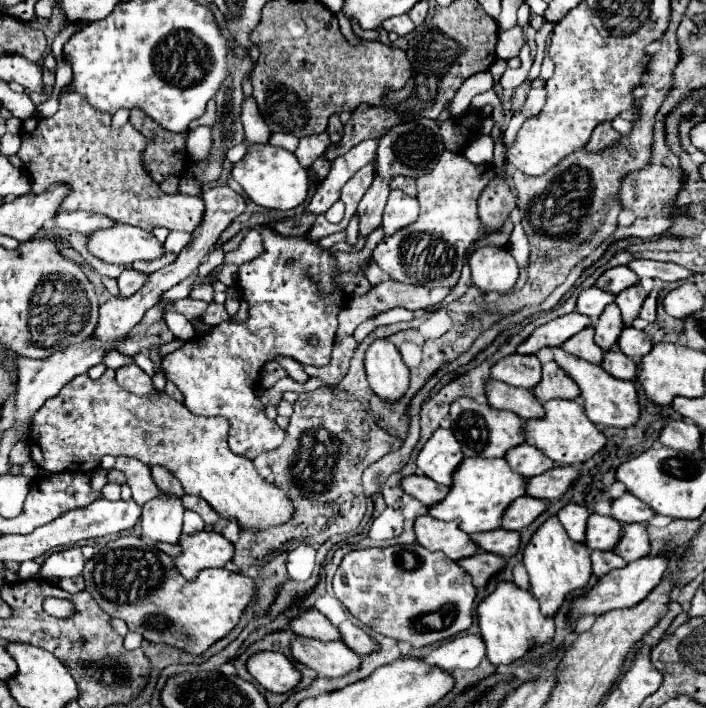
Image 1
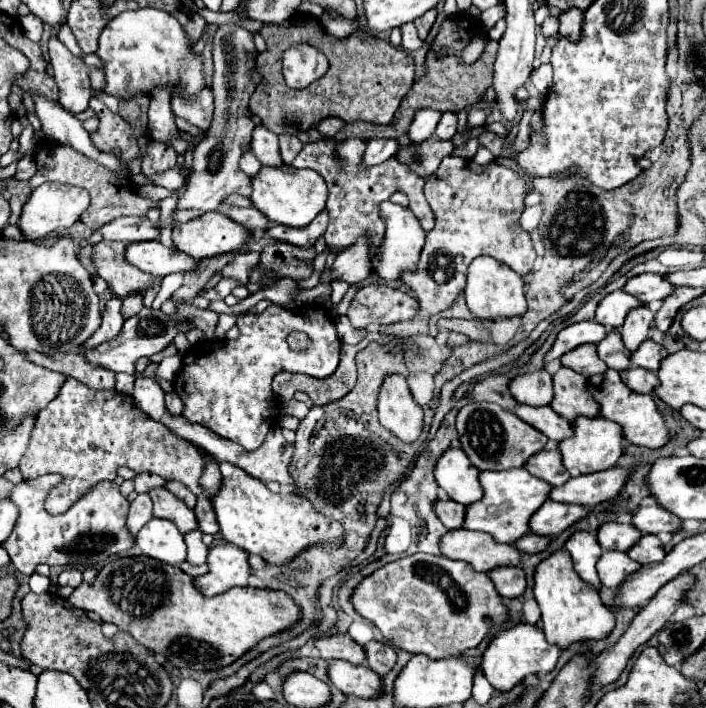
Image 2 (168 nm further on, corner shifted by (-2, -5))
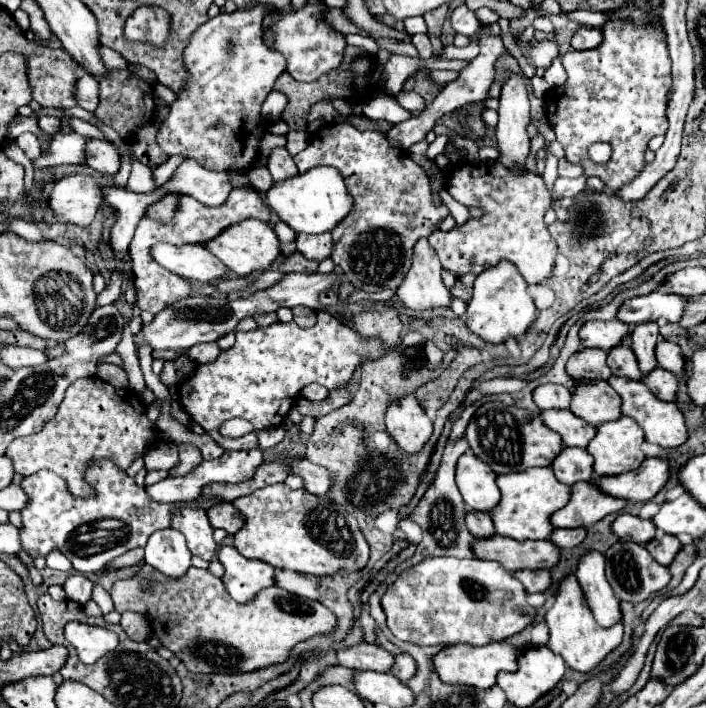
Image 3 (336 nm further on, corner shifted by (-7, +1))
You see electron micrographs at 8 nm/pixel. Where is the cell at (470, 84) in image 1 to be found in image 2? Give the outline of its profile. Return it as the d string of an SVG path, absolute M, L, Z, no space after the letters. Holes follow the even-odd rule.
M446 111L446 113L442 115L442 119L440 119L440 123L438 123L438 129L436 129L438 139L442 139L442 141L450 141L450 139L456 135L456 121L458 121L456 113Z

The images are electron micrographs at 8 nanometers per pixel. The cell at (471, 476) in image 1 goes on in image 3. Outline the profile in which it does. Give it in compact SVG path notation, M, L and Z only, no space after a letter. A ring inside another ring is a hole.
M535 467L523 473L499 475L497 485L501 489L499 505L489 513L495 525L495 533L513 537L517 541L527 539L547 539L553 531L549 517L553 511L561 509L569 499L569 485L563 485L555 479L551 467Z

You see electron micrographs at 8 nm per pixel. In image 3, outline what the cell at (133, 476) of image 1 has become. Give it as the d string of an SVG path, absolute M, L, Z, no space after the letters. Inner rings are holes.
M185 505L177 509L171 517L171 527L179 529L187 537L187 547L193 555L211 561L217 553L217 543L213 541L213 527L209 525L203 509L191 509Z

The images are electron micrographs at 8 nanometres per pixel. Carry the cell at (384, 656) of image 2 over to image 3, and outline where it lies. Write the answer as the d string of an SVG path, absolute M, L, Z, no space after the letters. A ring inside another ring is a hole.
M397 653L395 655L395 665L391 667L389 673L395 675L399 681L407 683L415 675L415 661L407 653Z

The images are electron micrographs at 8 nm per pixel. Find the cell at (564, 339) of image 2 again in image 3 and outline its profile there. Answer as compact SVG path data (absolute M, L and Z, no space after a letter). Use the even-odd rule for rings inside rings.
M613 319L613 321L587 321L579 329L579 341L583 347L599 347L609 351L611 347L619 345L623 337L629 333L627 325Z

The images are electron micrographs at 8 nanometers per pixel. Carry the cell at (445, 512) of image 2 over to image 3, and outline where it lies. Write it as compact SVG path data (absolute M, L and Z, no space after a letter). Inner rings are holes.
M469 511L467 517L465 517L465 525L467 529L475 535L475 537L491 537L495 535L495 529L493 529L493 521L487 513L475 513L475 511Z

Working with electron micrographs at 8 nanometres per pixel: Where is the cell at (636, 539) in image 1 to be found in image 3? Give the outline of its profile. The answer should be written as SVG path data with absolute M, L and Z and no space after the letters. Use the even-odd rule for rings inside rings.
M657 535L653 541L649 541L645 545L645 549L651 553L651 557L655 557L655 561L659 561L661 565L669 565L677 551L681 549L681 543L675 535Z

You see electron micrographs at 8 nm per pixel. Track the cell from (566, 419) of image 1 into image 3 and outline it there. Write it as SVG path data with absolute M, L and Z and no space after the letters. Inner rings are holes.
M619 417L619 421L607 421L597 427L597 435L587 445L587 453L593 455L593 471L597 475L619 475L633 471L645 459L641 451L643 429L631 417Z

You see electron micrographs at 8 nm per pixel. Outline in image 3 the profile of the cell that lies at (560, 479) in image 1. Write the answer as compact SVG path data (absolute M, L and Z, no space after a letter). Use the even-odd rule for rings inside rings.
M653 457L645 459L643 465L631 473L621 473L619 477L597 477L591 481L595 481L603 493L613 493L613 497L623 497L625 501L649 501L667 483L667 479L667 461Z

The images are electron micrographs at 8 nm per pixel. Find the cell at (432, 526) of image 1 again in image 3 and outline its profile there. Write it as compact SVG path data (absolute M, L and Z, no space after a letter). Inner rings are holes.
M495 535L473 539L473 555L479 559L495 559L507 571L517 569L549 569L559 561L559 549L551 541L515 541Z

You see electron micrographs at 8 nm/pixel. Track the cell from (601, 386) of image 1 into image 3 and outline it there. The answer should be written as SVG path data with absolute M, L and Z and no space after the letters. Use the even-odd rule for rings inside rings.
M611 377L607 379L607 383L619 393L619 397L623 399L621 409L623 415L635 419L639 423L639 427L645 431L645 441L655 443L659 447L679 447L681 443L685 443L687 439L687 427L685 427L685 417L683 413L677 409L675 403L671 401L661 401L657 399L641 381L627 381L627 377Z

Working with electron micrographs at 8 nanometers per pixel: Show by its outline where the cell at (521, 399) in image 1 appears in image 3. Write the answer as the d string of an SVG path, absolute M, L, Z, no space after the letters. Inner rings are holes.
M569 409L541 411L541 419L549 429L553 429L561 435L565 447L587 447L587 443L597 433L597 429L593 425L579 419Z

